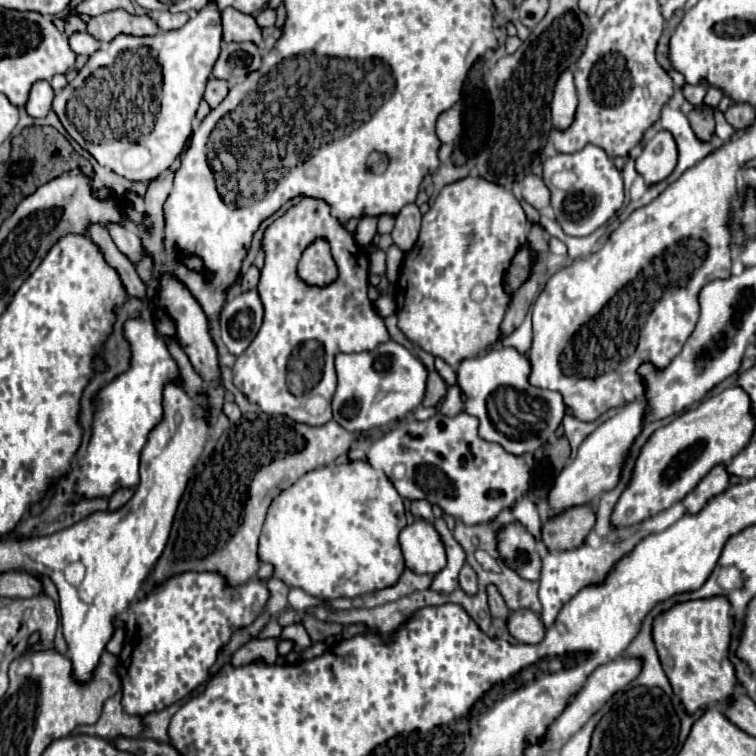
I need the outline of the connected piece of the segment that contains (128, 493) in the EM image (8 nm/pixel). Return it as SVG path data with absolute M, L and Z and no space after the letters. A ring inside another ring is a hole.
M127 487L117 489L117 491L109 497L109 511L115 511L115 509L123 507L131 497L133 497L133 489L127 489Z

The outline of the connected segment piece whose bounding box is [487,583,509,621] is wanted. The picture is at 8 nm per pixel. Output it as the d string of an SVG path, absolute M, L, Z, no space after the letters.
M491 583L491 585L487 585L487 601L489 601L491 615L493 615L493 617L501 617L501 619L505 621L505 619L507 619L509 609L507 609L507 605L505 605L505 601L503 601L501 593L497 591L497 587L495 587L493 583Z

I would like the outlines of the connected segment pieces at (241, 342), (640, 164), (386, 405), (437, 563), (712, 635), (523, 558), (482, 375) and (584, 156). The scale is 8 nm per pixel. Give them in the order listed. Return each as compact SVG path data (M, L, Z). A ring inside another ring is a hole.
M255 289L245 291L221 309L221 339L229 353L241 355L255 339L263 321L263 305Z
M659 131L653 139L649 139L647 143L645 143L645 147L643 147L643 153L637 157L637 161L635 161L635 169L643 175L643 179L645 179L645 183L647 185L653 185L653 183L657 183L657 181L663 181L673 169L675 169L675 165L677 165L677 145L675 145L675 139L673 139L673 135L669 133L669 131Z
M395 341L381 343L371 353L339 353L335 357L335 371L337 389L331 403L333 421L351 433L363 433L403 419L421 405L425 395L427 369L411 351Z
M417 519L407 525L399 535L399 543L405 557L405 567L415 573L435 575L446 565L446 552L441 537L425 519Z
M723 595L675 603L669 611L653 619L651 635L673 693L681 699L687 713L693 715L703 707L715 703L725 705L729 701L737 679L733 665L727 659L731 641L731 605Z
M519 523L503 527L499 553L501 559L505 559L505 563L517 571L517 575L527 581L539 581L541 559L535 547L535 539Z
M513 347L491 349L485 355L463 359L457 367L457 385L465 395L465 413L479 419L479 435L499 443L505 451L523 455L533 453L555 437L565 405L559 393L529 385L529 361Z
M587 145L585 149L569 155L555 155L543 163L543 181L551 191L551 207L557 223L567 235L583 237L599 229L615 211L623 205L623 179L621 171L601 151L601 147ZM561 175L563 185L557 185L555 177Z

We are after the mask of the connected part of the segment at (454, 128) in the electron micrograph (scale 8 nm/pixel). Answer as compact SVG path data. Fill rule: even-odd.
M451 107L443 111L437 119L437 137L441 143L453 143L459 137L461 131L461 111L457 107Z

